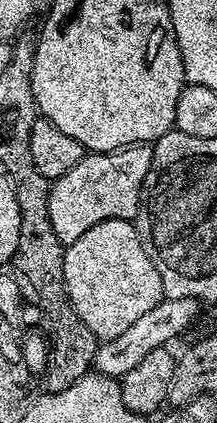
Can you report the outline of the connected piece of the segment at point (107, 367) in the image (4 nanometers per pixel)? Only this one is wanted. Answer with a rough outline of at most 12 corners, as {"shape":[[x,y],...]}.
{"shape":[[164,297],[120,337],[99,342],[93,370],[121,380],[193,325],[200,303]]}

